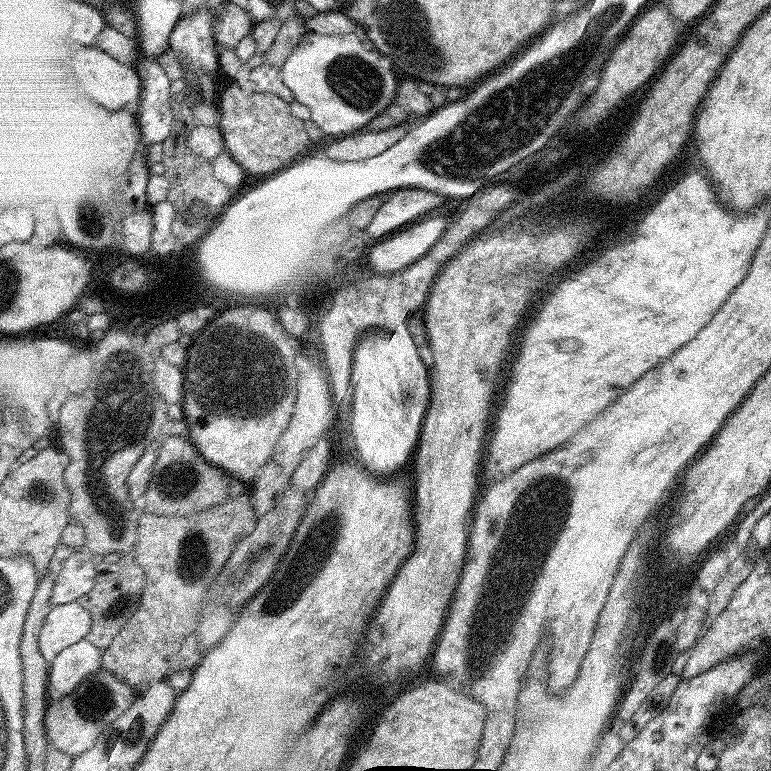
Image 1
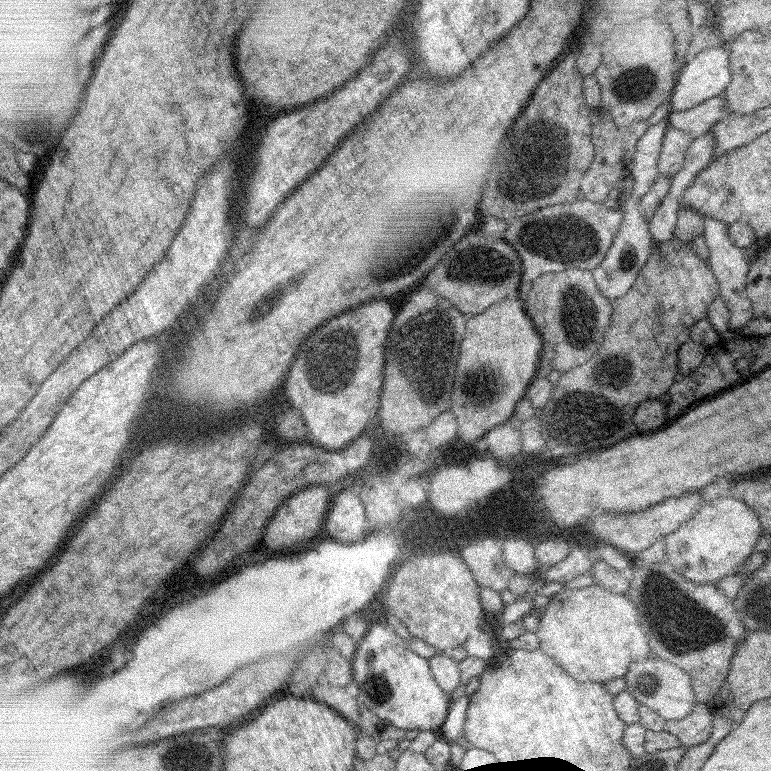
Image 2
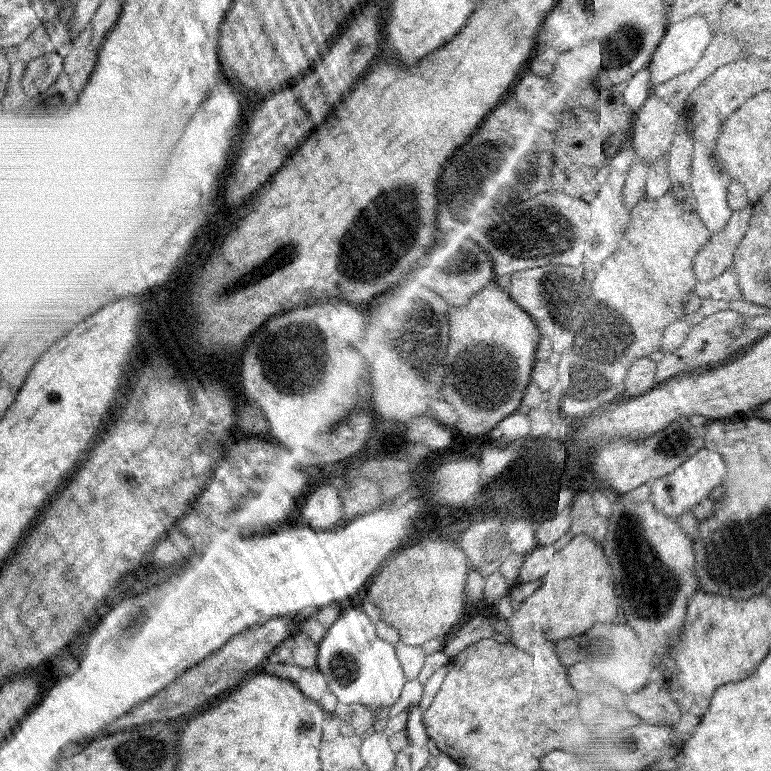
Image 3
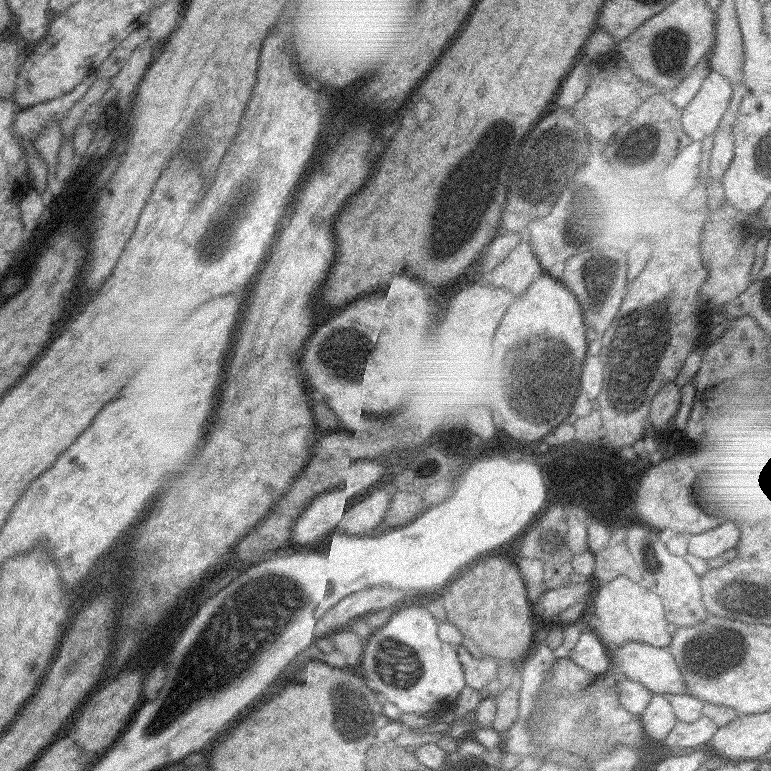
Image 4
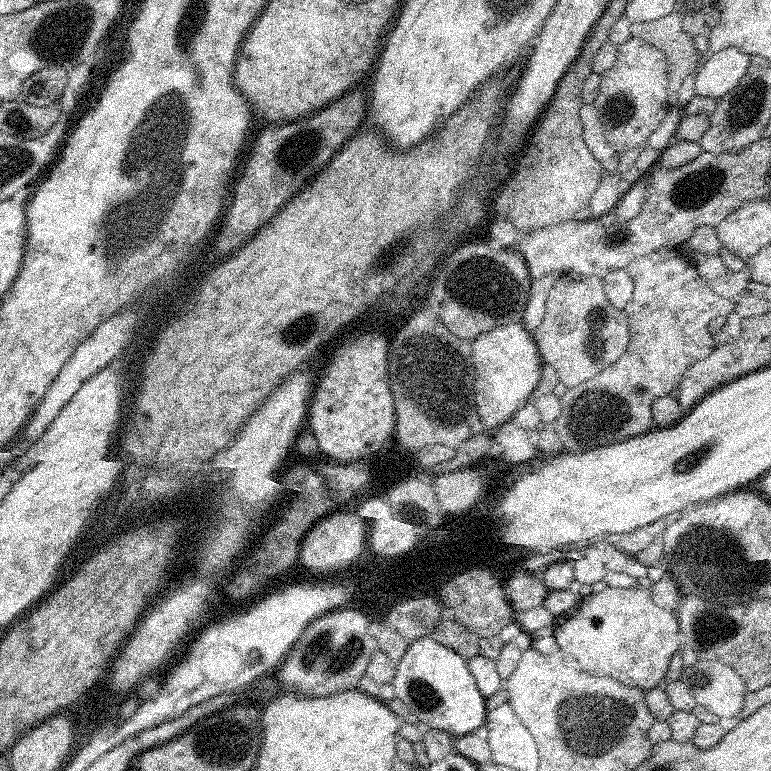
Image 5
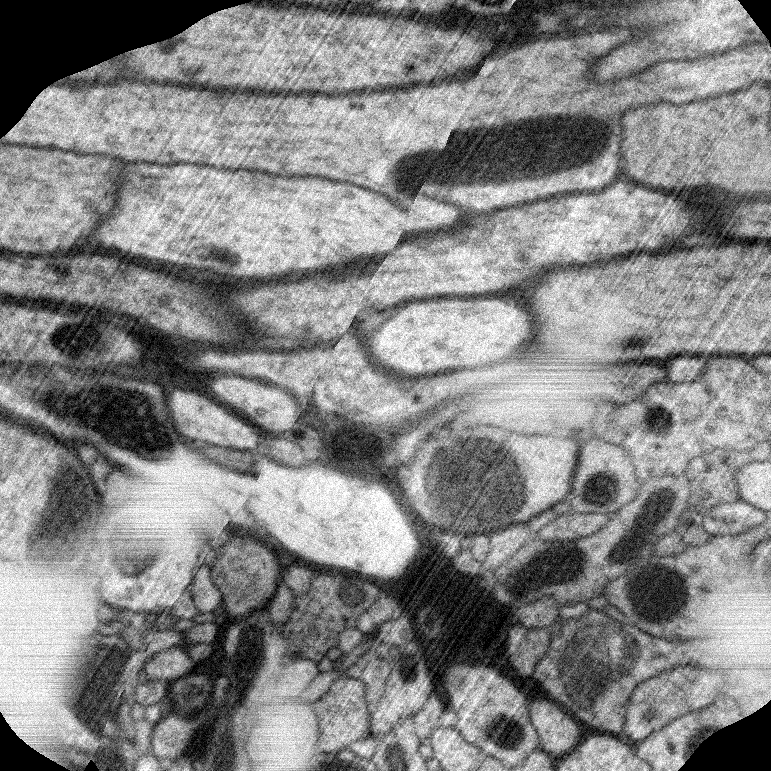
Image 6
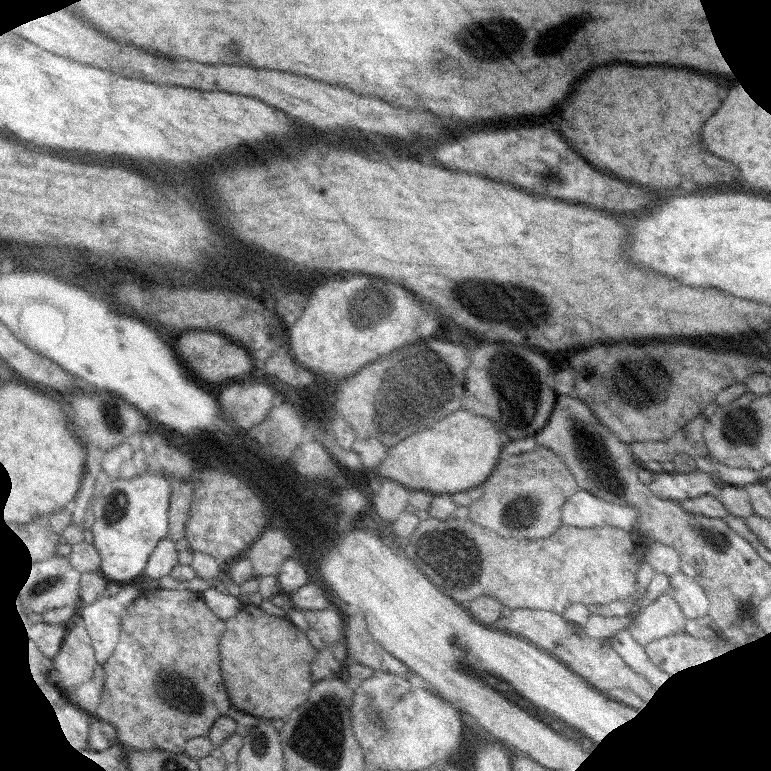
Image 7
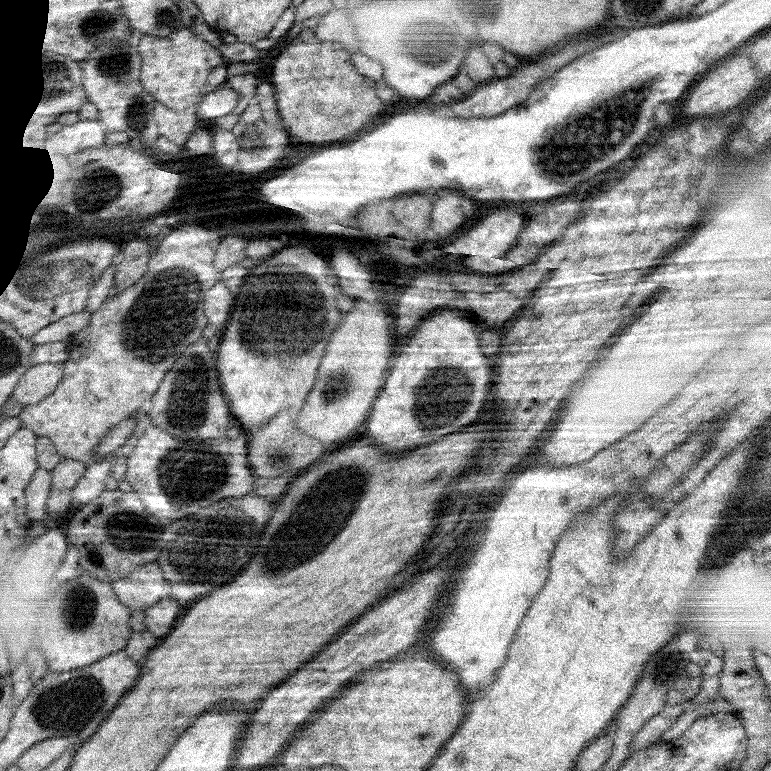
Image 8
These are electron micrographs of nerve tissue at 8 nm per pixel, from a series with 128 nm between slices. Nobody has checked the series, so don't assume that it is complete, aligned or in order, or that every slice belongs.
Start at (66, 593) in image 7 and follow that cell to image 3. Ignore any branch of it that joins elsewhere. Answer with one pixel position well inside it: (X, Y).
(376, 752)

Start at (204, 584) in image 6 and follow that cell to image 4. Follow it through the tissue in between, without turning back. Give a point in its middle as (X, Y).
(478, 674)

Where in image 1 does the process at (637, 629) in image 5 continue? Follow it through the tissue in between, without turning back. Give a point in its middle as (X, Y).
(110, 140)

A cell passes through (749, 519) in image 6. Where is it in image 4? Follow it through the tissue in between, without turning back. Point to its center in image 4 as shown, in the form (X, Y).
(681, 176)

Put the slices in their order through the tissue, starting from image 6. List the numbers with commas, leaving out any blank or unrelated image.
6, 1, 4, 8, 3, 2, 7, 5

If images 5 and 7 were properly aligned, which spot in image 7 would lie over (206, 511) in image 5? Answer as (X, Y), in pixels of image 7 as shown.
(168, 240)

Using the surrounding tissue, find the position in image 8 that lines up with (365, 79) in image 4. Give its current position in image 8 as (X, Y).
(371, 664)

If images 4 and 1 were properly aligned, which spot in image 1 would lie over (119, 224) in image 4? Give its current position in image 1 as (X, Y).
(666, 517)

